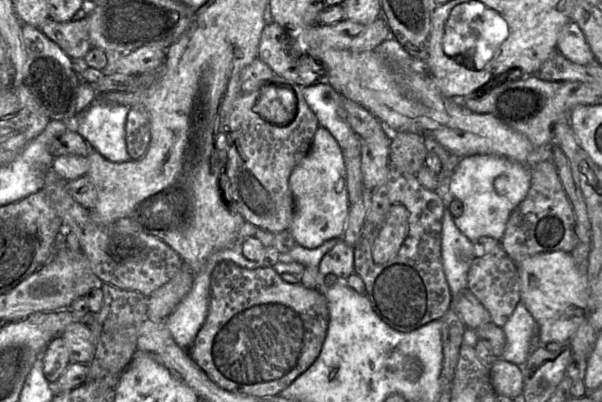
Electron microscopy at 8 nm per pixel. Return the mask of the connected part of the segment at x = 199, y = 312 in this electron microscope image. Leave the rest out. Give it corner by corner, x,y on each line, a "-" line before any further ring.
236,240
232,246
219,250
207,259
204,268
198,274
195,274
194,282
188,294
179,302
174,311
163,321
169,330
173,340
182,349
188,350
194,342
194,339
201,329
209,309
211,275
214,268
222,261
229,260
242,268
256,269
260,267
259,262
248,260
241,253
241,242

